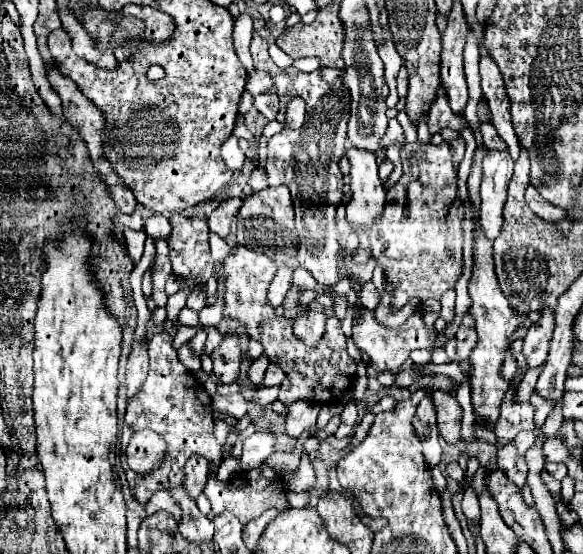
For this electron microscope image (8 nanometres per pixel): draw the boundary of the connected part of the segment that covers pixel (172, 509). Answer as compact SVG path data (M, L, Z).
M155 491L153 495L151 495L151 499L147 501L147 505L145 505L145 509L147 509L147 513L151 515L151 513L155 513L155 511L159 511L159 509L165 509L165 511L169 511L175 519L177 519L177 523L181 521L181 509L179 509L179 505L175 502L175 500L170 496L169 491Z

